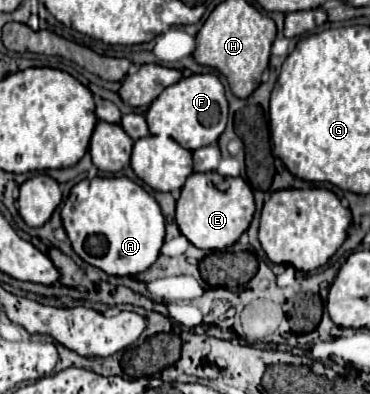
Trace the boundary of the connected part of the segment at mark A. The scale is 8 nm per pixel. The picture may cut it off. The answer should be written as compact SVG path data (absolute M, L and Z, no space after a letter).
M124 176L80 180L70 190L60 216L74 252L84 262L114 276L132 276L152 266L164 240L164 216L158 202Z

